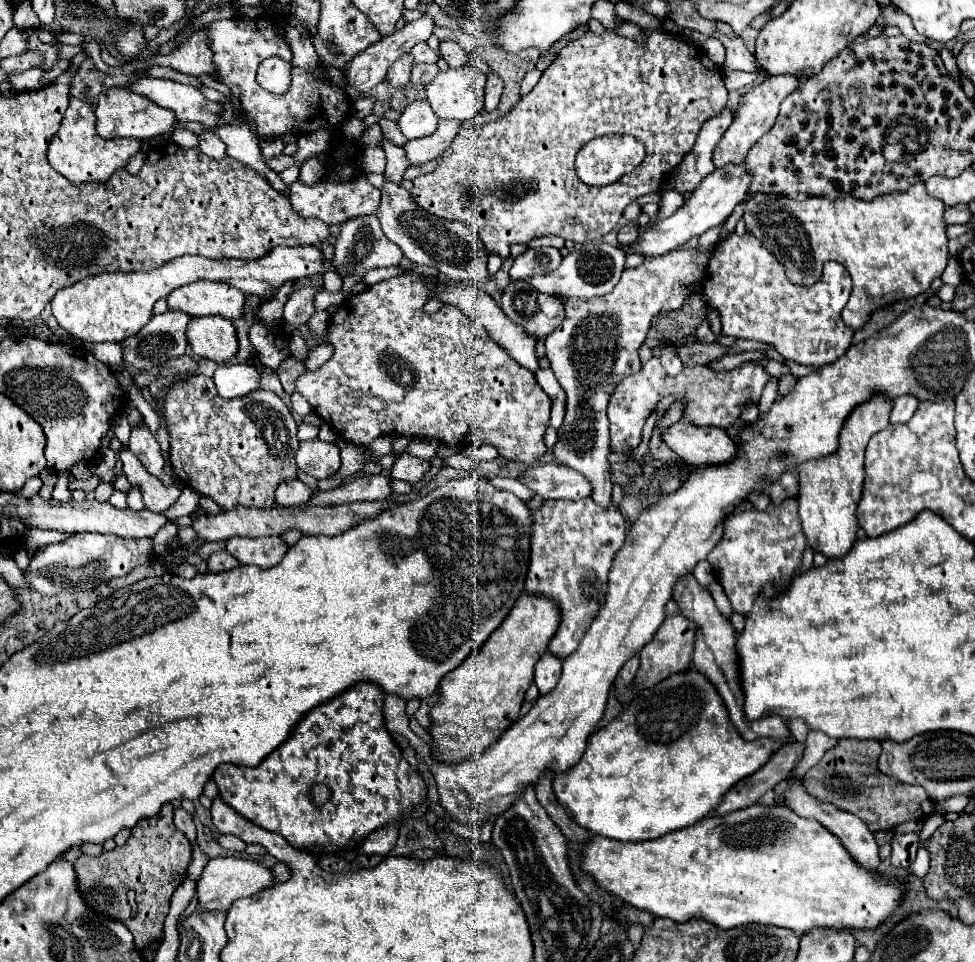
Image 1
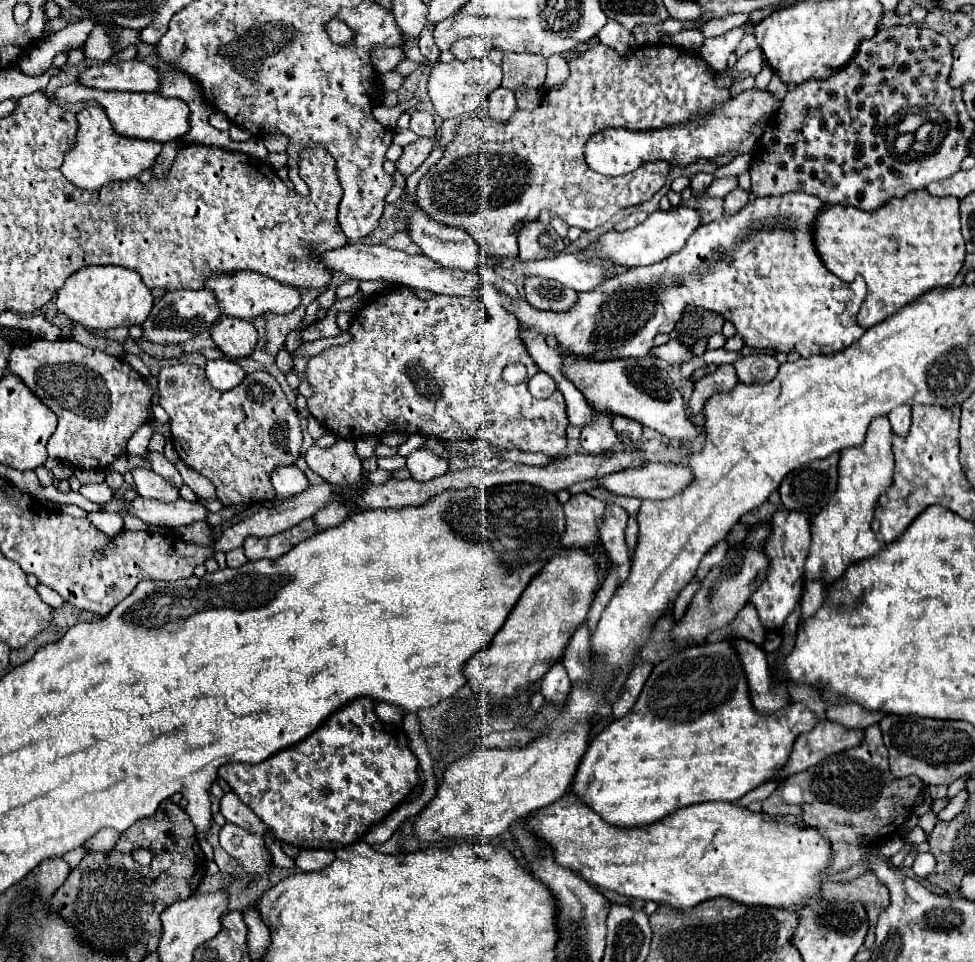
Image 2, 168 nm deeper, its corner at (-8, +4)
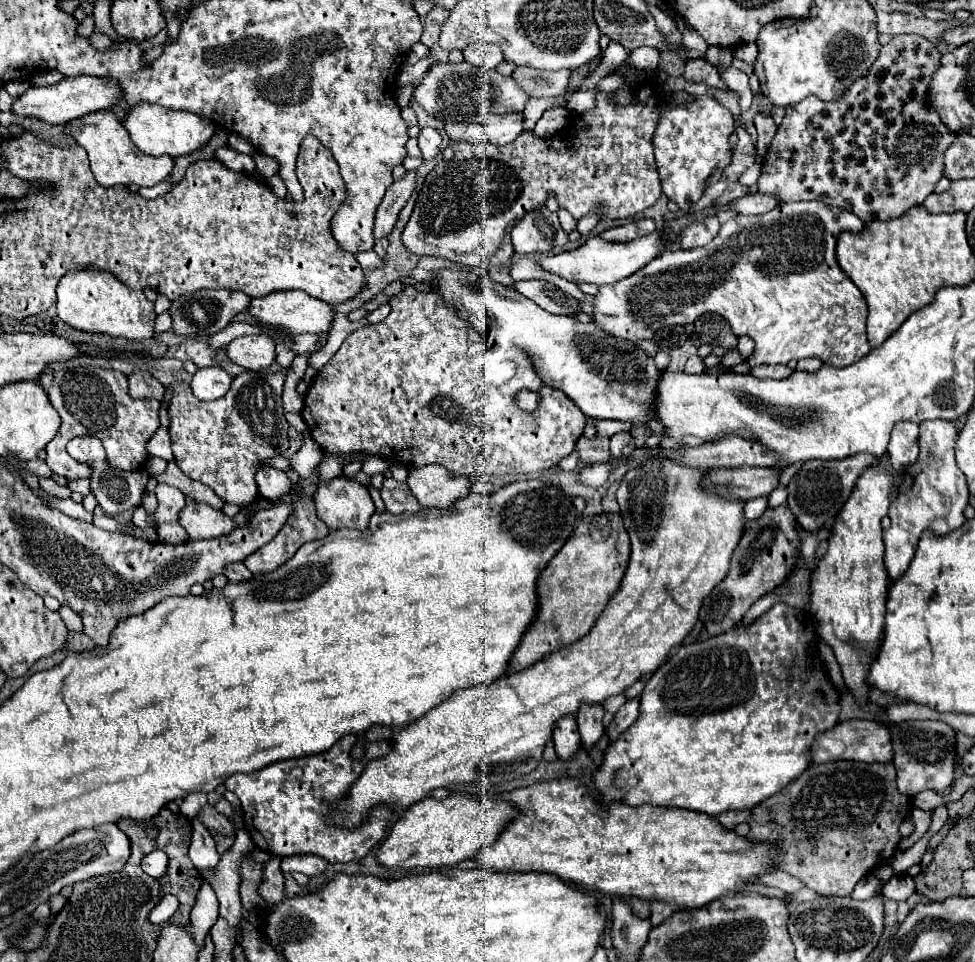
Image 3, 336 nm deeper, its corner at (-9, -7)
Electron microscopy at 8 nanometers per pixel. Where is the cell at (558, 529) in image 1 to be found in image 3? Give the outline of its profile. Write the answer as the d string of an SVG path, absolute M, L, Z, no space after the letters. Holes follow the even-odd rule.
M580 705L580 709L576 711L576 721L580 727L584 749L590 749L602 737L604 733L602 715L604 715L604 709L600 705Z

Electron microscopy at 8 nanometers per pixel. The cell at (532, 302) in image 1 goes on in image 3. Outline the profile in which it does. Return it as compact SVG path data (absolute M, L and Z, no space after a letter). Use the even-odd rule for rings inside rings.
M516 281L516 289L524 297L532 299L538 307L544 307L548 313L554 315L578 315L578 311L582 309L582 303L578 299L548 281Z

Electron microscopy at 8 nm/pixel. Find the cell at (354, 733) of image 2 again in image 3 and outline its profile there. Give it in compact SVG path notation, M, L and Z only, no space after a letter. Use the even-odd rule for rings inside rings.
M348 733L324 753L278 761L256 773L236 773L224 781L224 787L234 791L242 803L244 829L250 833L258 849L278 857L310 853L320 855L330 863L348 863L366 857L380 845L380 839L388 833L388 825L394 817L388 815L384 807L372 811L372 819L368 819L364 827L356 827L356 831L336 831L336 827L324 827L324 819L320 819L326 811L326 805L322 803L324 799L336 803L340 795L348 795L352 779L356 779L372 759L380 759L380 755L392 751L392 741L368 741L368 757L352 761L350 749L356 743L358 737Z

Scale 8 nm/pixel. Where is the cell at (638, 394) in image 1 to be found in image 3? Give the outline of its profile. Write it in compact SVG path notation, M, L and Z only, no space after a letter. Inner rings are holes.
M630 431L624 433L616 433L610 437L610 453L614 459L624 459L634 451L634 437L630 435Z

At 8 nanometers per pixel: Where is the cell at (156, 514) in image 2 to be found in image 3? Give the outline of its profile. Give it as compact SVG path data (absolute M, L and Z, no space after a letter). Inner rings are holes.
M190 503L180 511L178 521L190 539L214 539L228 535L234 529L234 523L230 517L226 517L222 511L212 509L206 503Z

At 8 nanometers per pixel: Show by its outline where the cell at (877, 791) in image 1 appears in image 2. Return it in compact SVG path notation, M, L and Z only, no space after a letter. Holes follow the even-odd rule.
M873 724L873 726L869 726L865 730L865 740L857 748L849 748L849 750L843 750L843 752L827 756L817 766L811 766L809 770L803 770L799 774L793 774L789 778L785 778L783 786L781 786L781 790L777 794L773 792L769 798L763 800L761 812L769 814L769 816L793 814L793 816L799 816L807 826L817 828L819 834L825 840L829 840L831 850L833 850L833 860L831 860L829 868L825 870L827 874L835 874L835 872L847 870L857 860L861 860L863 844L877 842L877 838L879 838L879 834L881 834L881 830L885 826L891 826L891 828L903 826L909 820L909 814L913 812L913 804L915 804L919 792L925 788L925 784L917 776L895 778L891 774L891 770L889 770L889 754L887 754L887 748L883 744L883 738L881 738L879 724ZM787 784L795 784L801 790L801 802L797 802L797 804L787 804L785 802L781 792L783 792L783 786L787 786Z

